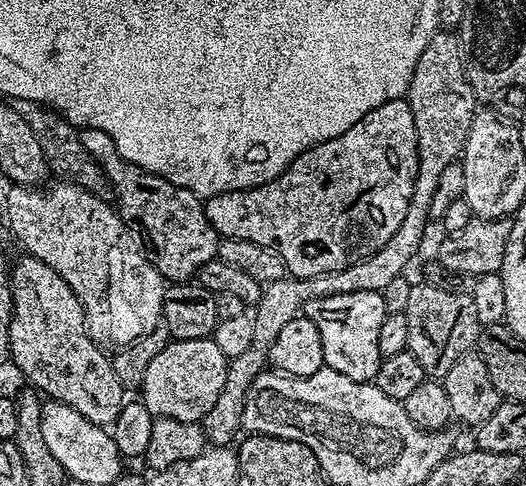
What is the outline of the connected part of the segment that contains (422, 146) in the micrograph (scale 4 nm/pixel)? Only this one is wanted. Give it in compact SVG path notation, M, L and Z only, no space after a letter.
M438 29L431 41L427 41L427 49L423 49L423 54L415 65L407 98L411 117L415 117L417 134L417 172L411 201L407 205L407 217L403 217L399 229L390 237L387 245L383 245L383 249L371 253L371 257L360 263L347 265L342 271L319 273L306 279L286 277L262 286L257 306L251 311L255 325L251 345L245 352L239 353L239 357L229 360L223 393L219 393L215 405L211 405L211 409L207 409L207 413L199 420L205 430L205 438L212 446L229 447L238 438L237 431L242 430L243 401L251 381L255 381L255 377L266 370L269 350L271 345L275 345L275 337L279 337L279 329L283 329L287 321L298 318L309 299L331 297L335 293L380 292L387 289L387 284L395 281L395 277L408 272L409 262L416 257L417 250L425 239L425 230L431 226L429 210L431 200L435 197L435 188L439 185L439 176L443 174L443 169L447 169L447 165L460 160L467 133L473 124L473 116L479 110L477 94L471 89L465 76L460 38L452 30Z

